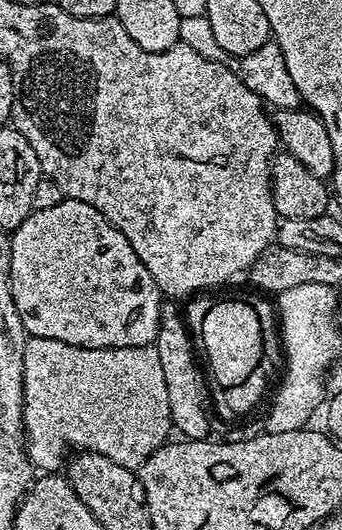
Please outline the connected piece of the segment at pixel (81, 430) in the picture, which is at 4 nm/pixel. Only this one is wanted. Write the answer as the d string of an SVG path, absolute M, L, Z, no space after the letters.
M30 336L22 381L26 452L43 473L57 473L71 450L99 452L137 470L171 435L168 386L153 346L81 348Z

